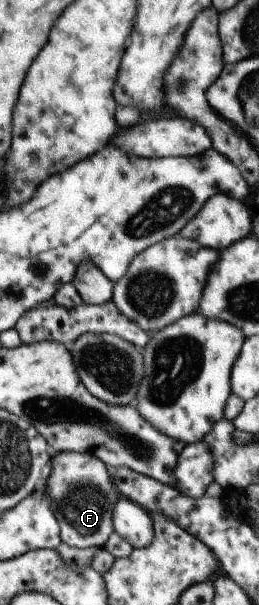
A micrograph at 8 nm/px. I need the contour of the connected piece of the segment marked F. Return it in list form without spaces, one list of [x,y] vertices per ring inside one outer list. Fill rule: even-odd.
[[[59,451],[53,458],[44,472],[43,477],[44,492],[50,499],[50,508],[54,520],[60,530],[61,543],[76,549],[86,549],[89,547],[102,547],[107,537],[112,533],[112,510],[114,504],[121,498],[115,483],[112,481],[110,468],[104,465],[94,456],[77,452]]]

